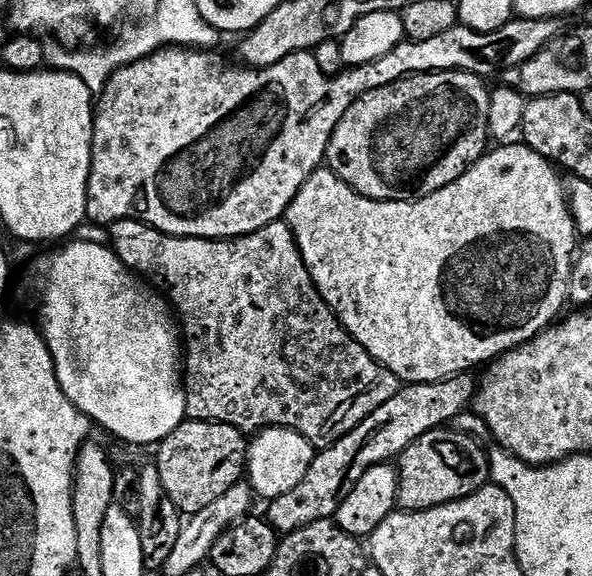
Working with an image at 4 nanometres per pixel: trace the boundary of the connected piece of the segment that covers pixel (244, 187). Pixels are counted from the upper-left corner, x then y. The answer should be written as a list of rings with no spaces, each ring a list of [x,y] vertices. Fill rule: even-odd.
[[[514,18],[507,26],[490,32],[476,32],[470,28],[460,26],[447,30],[444,34],[438,34],[435,38],[427,38],[427,42],[403,42],[391,50],[391,54],[383,54],[375,62],[358,64],[331,77],[325,76],[323,70],[319,70],[319,62],[315,62],[312,51],[298,52],[295,56],[283,58],[275,66],[266,68],[225,68],[225,64],[213,50],[198,50],[196,48],[161,48],[137,60],[133,64],[124,64],[114,72],[113,77],[105,84],[105,89],[100,92],[99,99],[95,104],[93,117],[93,157],[91,158],[91,174],[89,175],[89,197],[87,198],[86,217],[94,225],[111,226],[117,220],[141,220],[144,224],[150,224],[155,230],[165,232],[169,236],[194,236],[200,240],[231,240],[234,236],[246,236],[263,226],[275,223],[288,213],[291,202],[299,194],[299,190],[311,178],[311,174],[322,167],[326,159],[331,134],[335,126],[347,114],[347,110],[357,101],[360,96],[371,90],[379,90],[383,86],[391,86],[391,82],[399,82],[408,76],[418,76],[424,72],[470,72],[482,78],[490,78],[496,74],[504,74],[508,68],[519,66],[527,62],[539,50],[543,50],[557,39],[559,35],[558,21],[552,20],[526,20]]]

